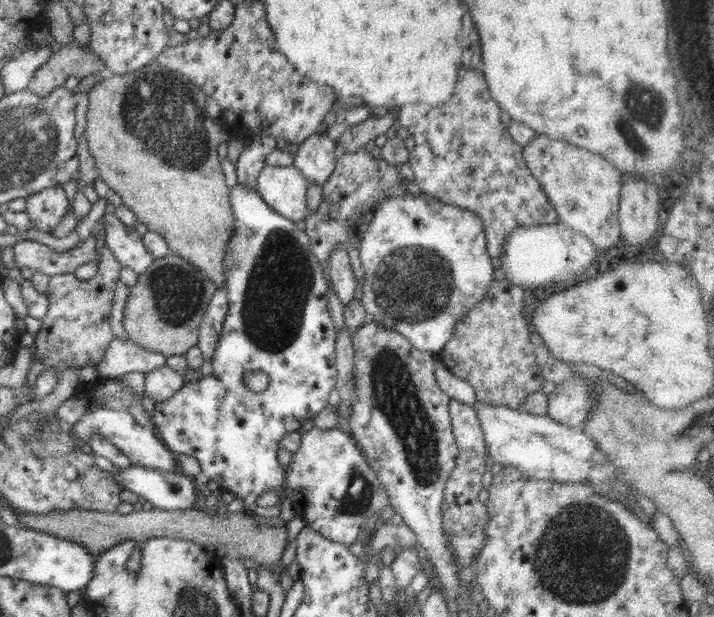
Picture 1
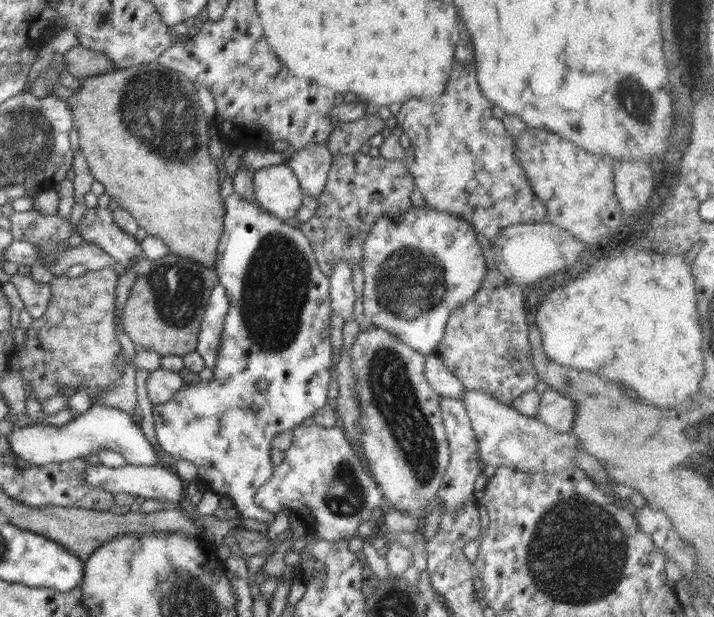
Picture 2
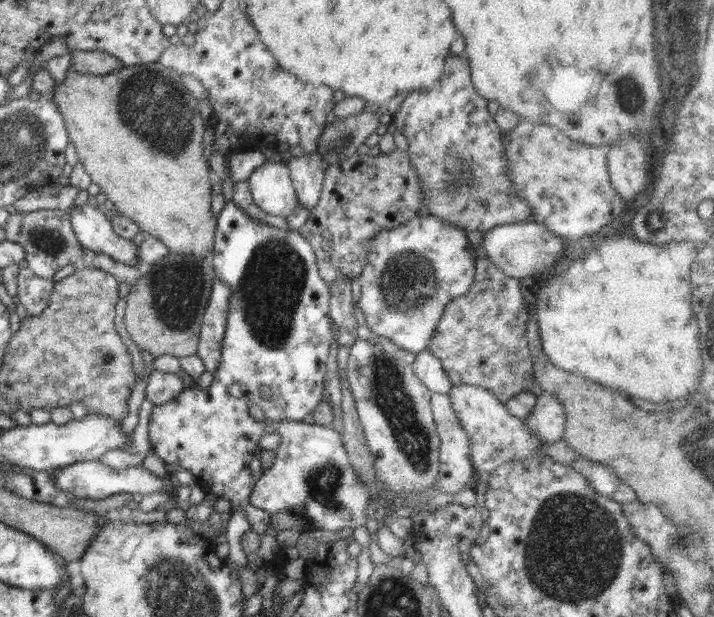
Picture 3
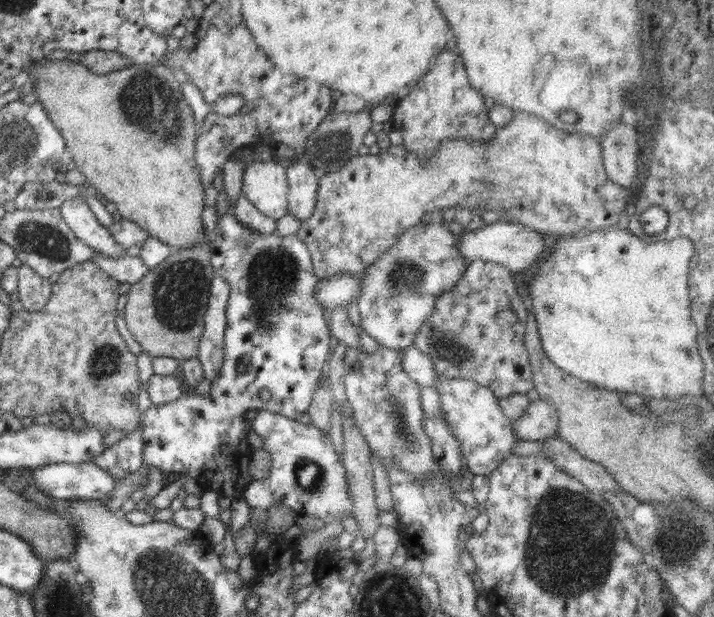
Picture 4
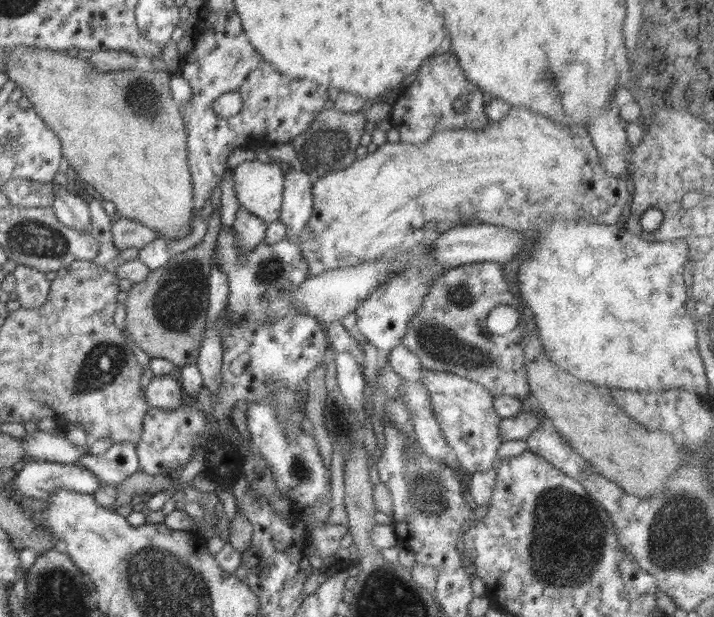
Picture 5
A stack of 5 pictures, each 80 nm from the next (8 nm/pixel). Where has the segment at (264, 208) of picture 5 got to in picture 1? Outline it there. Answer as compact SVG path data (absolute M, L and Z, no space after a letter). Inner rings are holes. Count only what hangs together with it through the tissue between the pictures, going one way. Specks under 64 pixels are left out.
M264 165L256 183L259 196L278 214L294 222L304 222L310 214L306 202L310 183L293 165Z

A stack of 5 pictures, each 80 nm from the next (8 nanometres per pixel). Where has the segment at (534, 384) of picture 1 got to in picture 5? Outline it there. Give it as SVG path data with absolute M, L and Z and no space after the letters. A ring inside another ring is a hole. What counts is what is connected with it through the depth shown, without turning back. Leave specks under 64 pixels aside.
M484 261L453 267L433 280L416 316L410 320L401 344L407 346L427 369L470 379L487 388L493 397L506 395L524 402L530 396L527 370L524 368L523 340L527 337L525 322L520 318L519 325L504 335L494 334L486 325L492 308L502 305L516 306L516 298L508 290L508 283L504 279L504 266Z

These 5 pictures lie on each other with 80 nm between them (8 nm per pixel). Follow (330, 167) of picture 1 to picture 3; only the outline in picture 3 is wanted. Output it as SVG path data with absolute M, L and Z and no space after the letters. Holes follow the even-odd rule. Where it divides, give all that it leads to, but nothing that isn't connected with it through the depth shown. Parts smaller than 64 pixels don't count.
M319 151L304 156L285 156L298 204L314 210L323 189L329 161Z

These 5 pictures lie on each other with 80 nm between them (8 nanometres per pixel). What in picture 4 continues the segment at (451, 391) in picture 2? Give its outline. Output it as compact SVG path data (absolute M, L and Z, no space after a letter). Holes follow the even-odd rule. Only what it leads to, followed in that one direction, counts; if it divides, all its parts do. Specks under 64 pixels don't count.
M410 345L402 349L401 356L403 356L402 368L414 382L435 388L441 375L436 372L434 364L427 354L422 354L420 350L414 348L414 345Z

